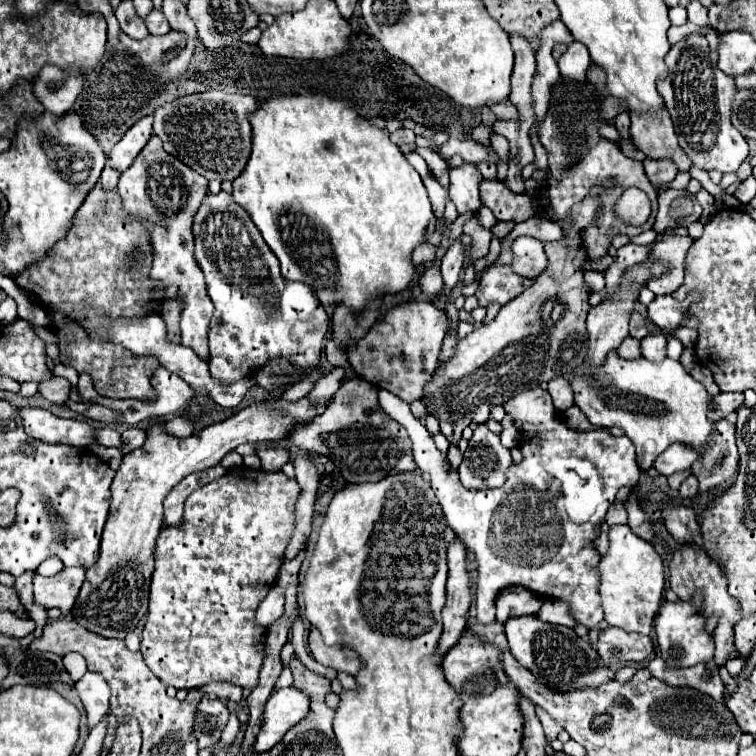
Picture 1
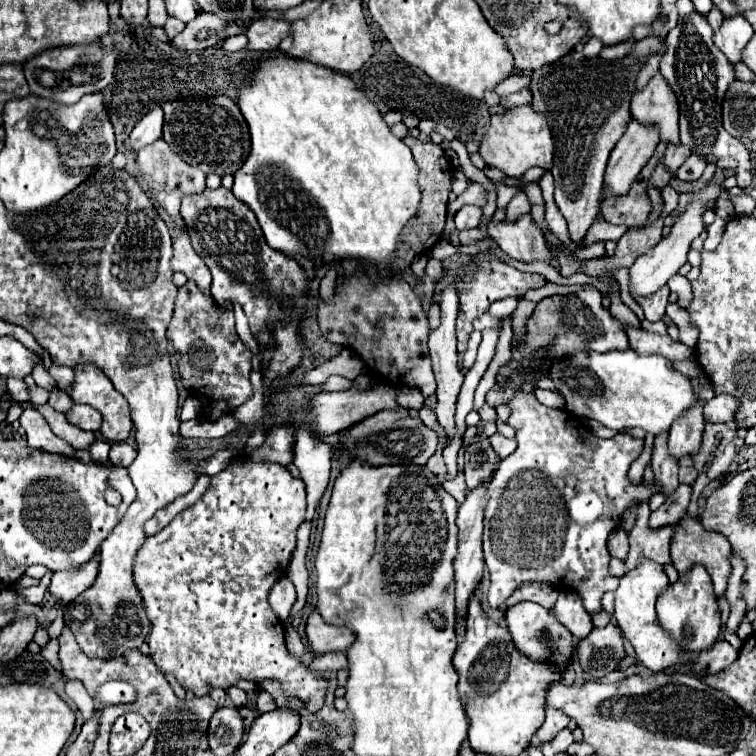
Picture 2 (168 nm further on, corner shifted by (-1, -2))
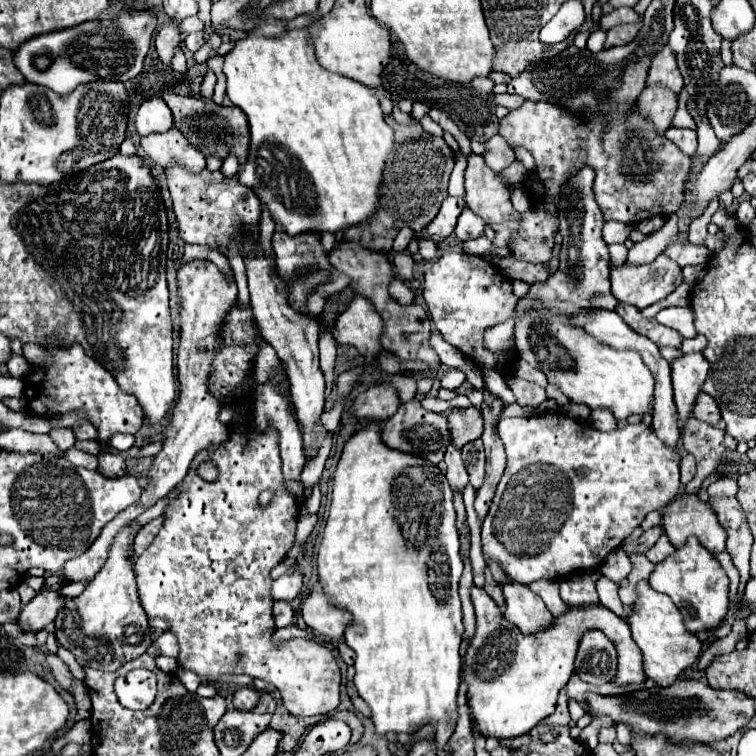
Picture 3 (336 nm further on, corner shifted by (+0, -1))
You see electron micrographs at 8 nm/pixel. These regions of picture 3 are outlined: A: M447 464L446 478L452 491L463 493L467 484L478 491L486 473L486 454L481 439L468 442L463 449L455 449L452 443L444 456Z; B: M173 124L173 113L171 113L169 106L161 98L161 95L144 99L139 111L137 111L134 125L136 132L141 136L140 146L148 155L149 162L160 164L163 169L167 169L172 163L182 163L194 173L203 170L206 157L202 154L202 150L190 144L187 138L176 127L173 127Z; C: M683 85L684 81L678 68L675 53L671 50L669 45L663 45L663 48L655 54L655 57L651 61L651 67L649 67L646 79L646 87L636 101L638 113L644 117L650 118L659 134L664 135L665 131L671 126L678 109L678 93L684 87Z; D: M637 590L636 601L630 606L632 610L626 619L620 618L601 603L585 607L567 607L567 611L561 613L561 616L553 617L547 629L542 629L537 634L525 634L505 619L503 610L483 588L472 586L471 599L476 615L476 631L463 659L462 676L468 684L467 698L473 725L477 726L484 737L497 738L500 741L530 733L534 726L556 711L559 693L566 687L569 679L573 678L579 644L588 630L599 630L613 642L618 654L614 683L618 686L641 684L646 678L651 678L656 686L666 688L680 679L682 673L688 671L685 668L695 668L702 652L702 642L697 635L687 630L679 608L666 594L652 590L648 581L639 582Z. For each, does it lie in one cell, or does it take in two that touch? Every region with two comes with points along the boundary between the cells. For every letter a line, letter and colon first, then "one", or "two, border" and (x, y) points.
A: two, border (461, 449), (461, 459), (470, 483)
B: two, border (172, 127), (159, 132), (147, 133), (141, 137)
C: two, border (646, 85), (659, 83), (677, 93)
D: two, border (626, 619), (632, 639), (642, 654), (643, 669), (647, 677)

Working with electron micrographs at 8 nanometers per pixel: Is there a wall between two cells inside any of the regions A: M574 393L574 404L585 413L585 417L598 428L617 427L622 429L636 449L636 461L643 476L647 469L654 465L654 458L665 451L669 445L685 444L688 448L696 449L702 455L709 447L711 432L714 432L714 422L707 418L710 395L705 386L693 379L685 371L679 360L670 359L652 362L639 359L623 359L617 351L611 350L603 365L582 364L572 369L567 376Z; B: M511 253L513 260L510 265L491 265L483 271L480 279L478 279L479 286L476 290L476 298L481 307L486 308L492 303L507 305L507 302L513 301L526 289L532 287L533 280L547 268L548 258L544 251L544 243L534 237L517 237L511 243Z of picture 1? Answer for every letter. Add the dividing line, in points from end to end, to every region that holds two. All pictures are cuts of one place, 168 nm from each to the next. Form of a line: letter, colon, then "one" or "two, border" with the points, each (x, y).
A: one
B: two, border (510, 265), (516, 274), (526, 276), (532, 280)

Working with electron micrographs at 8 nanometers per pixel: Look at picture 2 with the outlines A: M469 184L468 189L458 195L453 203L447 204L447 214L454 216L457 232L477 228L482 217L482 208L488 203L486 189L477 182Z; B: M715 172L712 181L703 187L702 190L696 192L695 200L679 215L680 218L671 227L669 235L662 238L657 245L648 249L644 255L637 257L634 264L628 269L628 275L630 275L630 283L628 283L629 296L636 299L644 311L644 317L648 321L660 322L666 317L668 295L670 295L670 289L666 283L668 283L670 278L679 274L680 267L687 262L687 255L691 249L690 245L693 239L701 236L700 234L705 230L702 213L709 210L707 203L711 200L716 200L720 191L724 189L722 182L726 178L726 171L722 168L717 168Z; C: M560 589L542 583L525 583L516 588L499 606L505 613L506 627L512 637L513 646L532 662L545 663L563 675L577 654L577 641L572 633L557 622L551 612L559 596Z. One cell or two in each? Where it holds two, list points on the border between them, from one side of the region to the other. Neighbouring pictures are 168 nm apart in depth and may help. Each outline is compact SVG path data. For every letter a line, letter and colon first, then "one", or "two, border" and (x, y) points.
A: two, border (481, 208), (464, 204), (454, 216)
B: two, border (666, 286), (662, 286), (646, 297), (638, 297), (636, 299)
C: two, border (550, 610), (536, 602), (522, 600), (513, 604), (504, 612)

